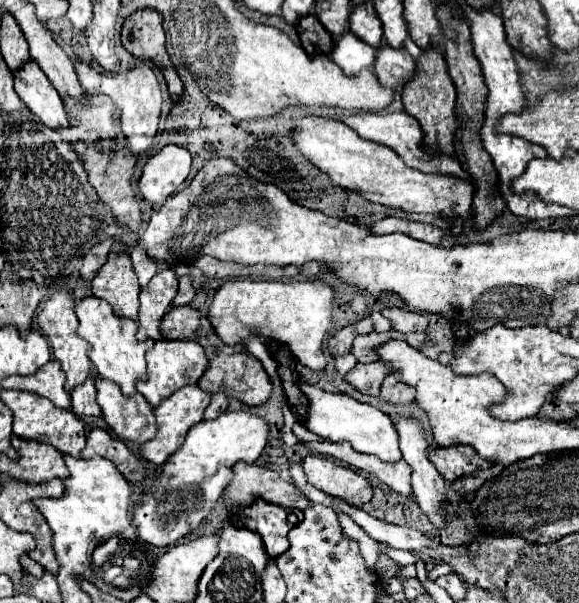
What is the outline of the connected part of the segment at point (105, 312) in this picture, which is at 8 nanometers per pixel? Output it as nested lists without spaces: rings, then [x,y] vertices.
[[[94,295],[84,297],[76,305],[76,315],[78,315],[78,321],[80,321],[78,335],[82,339],[86,339],[90,343],[90,347],[92,347],[90,349],[90,359],[92,359],[98,375],[102,379],[108,379],[108,381],[118,383],[120,389],[122,389],[122,393],[126,397],[136,395],[136,381],[148,377],[146,375],[144,355],[154,345],[154,341],[150,341],[150,339],[138,341],[136,339],[138,325],[134,321],[128,321],[128,319],[118,319],[112,313],[112,307],[106,301],[94,297]]]

